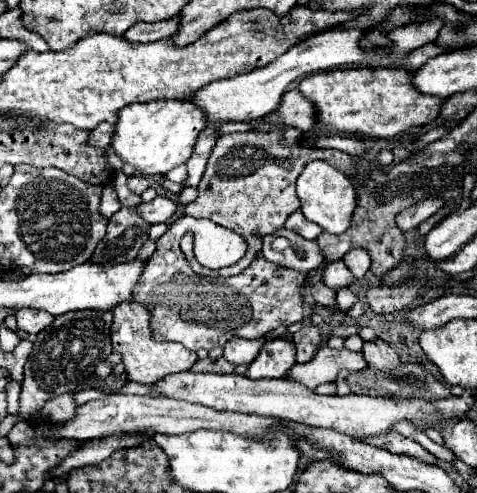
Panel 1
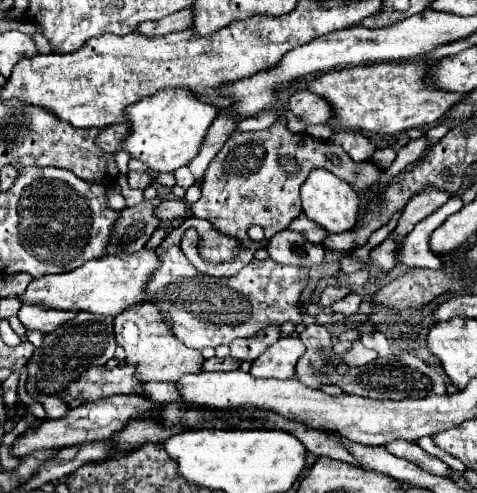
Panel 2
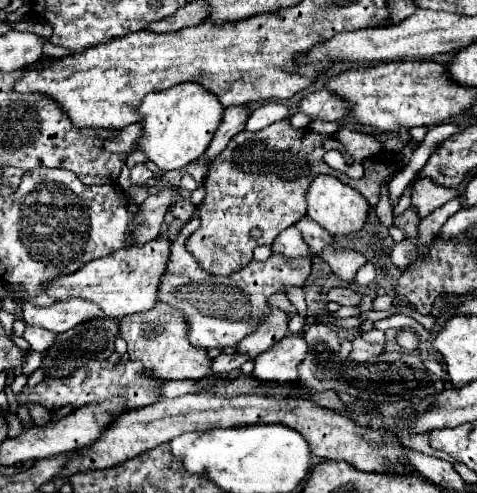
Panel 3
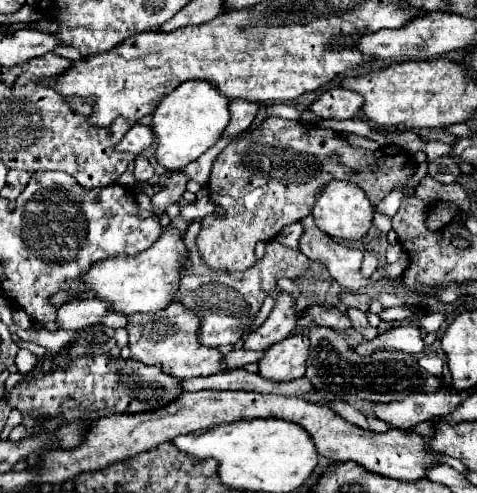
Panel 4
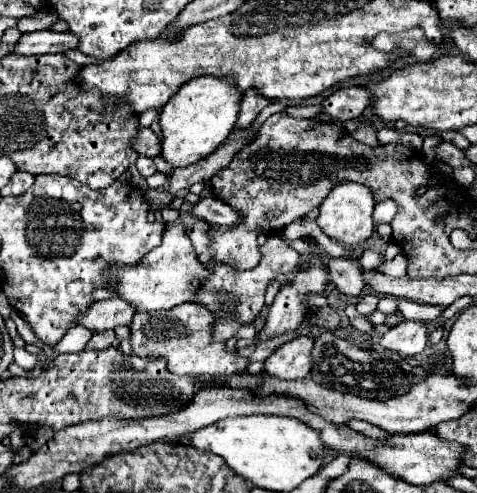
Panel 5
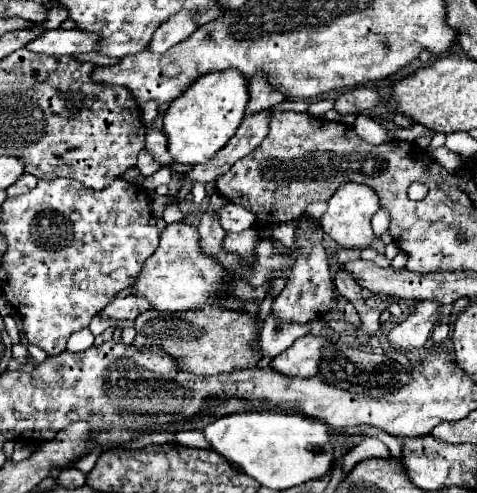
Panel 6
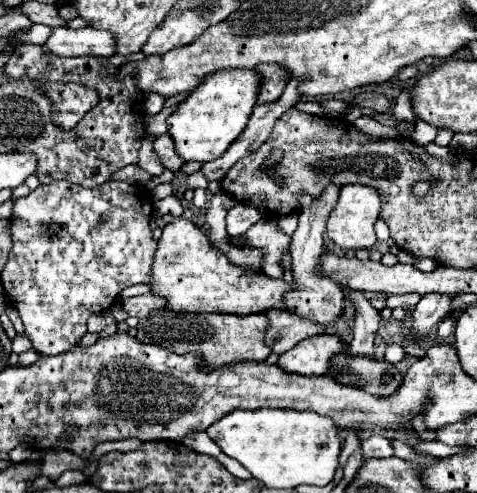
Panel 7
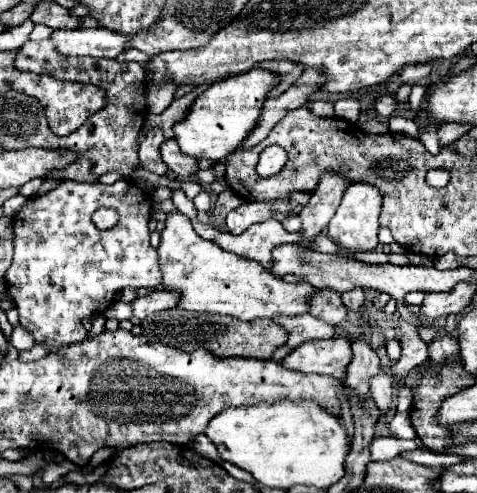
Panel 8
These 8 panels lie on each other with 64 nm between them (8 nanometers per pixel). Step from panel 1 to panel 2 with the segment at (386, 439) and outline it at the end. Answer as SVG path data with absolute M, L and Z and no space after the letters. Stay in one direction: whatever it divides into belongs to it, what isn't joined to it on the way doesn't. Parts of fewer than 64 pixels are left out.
M392 440L392 442L388 442L386 450L388 450L390 454L394 454L394 456L400 456L400 458L406 458L406 460L418 464L420 468L424 468L424 470L428 470L428 472L432 472L432 474L438 474L438 476L450 476L448 466L446 466L442 460L430 456L430 454L428 454L426 450L422 450L416 442L408 442L408 440Z

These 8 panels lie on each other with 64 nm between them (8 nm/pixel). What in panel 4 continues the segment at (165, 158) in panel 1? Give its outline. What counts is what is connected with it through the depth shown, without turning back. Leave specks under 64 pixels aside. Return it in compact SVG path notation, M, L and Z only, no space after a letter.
M202 80L180 84L176 90L162 96L152 110L150 130L154 134L158 164L170 172L182 170L186 164L190 164L192 160L202 156L210 146L216 144L226 124L228 102L224 100L224 96L216 94L216 88L212 88L212 84Z

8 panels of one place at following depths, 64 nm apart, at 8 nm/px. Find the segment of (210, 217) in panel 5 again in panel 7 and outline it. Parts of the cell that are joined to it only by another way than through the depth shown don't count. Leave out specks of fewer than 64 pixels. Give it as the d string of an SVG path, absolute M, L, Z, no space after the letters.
M236 204L226 214L226 226L230 236L242 236L248 232L250 226L254 226L260 220L258 208L252 208L248 204Z

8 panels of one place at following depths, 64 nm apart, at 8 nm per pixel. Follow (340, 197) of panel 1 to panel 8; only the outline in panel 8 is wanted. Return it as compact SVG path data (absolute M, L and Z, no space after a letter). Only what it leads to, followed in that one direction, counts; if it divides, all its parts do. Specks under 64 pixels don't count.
M356 182L350 184L342 196L342 202L334 214L334 218L330 220L328 226L328 236L342 248L348 248L352 252L368 252L374 250L378 244L378 214L380 214L380 206L382 206L382 196L378 192L378 188Z

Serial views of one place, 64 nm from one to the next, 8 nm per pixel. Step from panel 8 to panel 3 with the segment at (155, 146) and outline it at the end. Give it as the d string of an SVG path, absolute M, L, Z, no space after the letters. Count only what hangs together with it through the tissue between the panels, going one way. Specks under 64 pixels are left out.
M136 164L136 166L130 170L130 182L132 182L134 186L146 184L150 178L152 178L152 172L150 172L148 168L144 168L144 164Z

